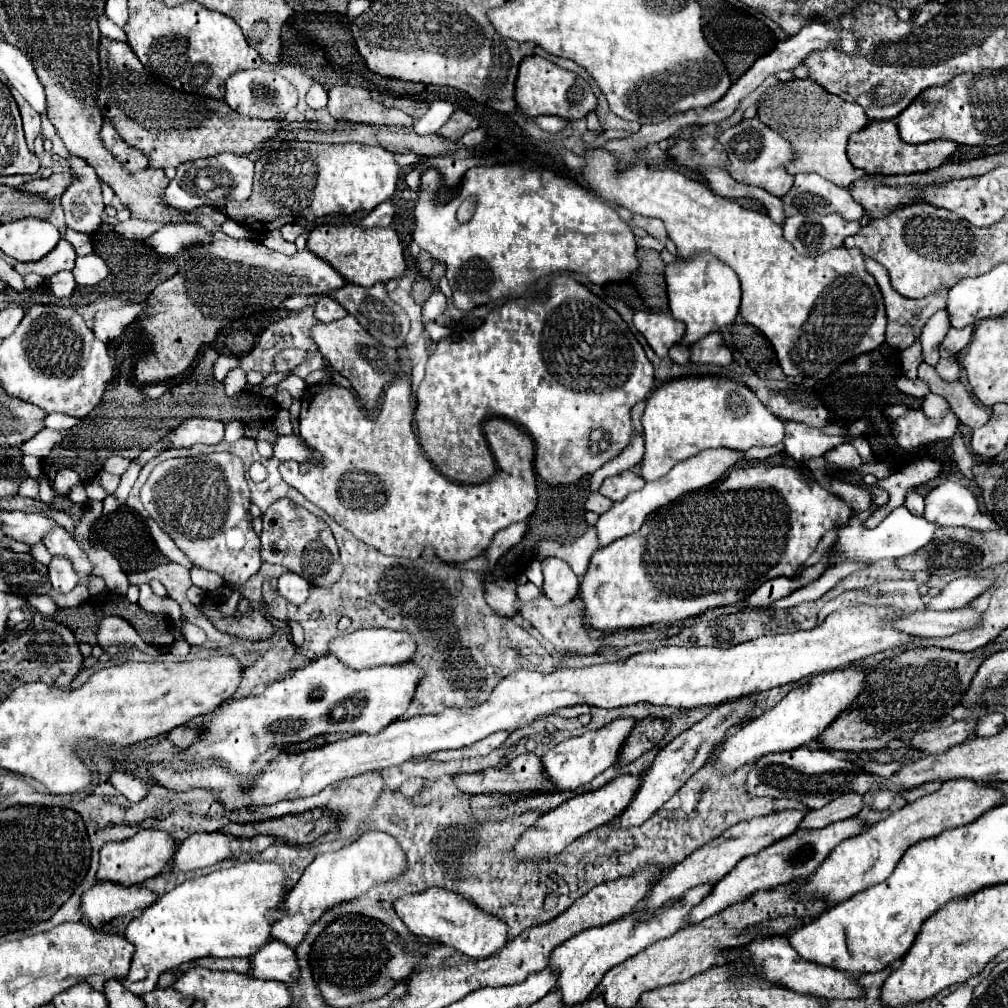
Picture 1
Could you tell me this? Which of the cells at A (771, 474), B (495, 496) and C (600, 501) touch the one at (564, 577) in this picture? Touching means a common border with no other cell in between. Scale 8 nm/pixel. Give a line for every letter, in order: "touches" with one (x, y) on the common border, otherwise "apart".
A: touches (578, 588)
B: apart
C: apart

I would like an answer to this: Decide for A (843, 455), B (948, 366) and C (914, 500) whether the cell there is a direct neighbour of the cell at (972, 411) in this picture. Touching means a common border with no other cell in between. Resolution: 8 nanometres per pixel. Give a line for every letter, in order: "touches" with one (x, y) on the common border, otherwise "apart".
A: apart
B: touches (943, 379)
C: apart

